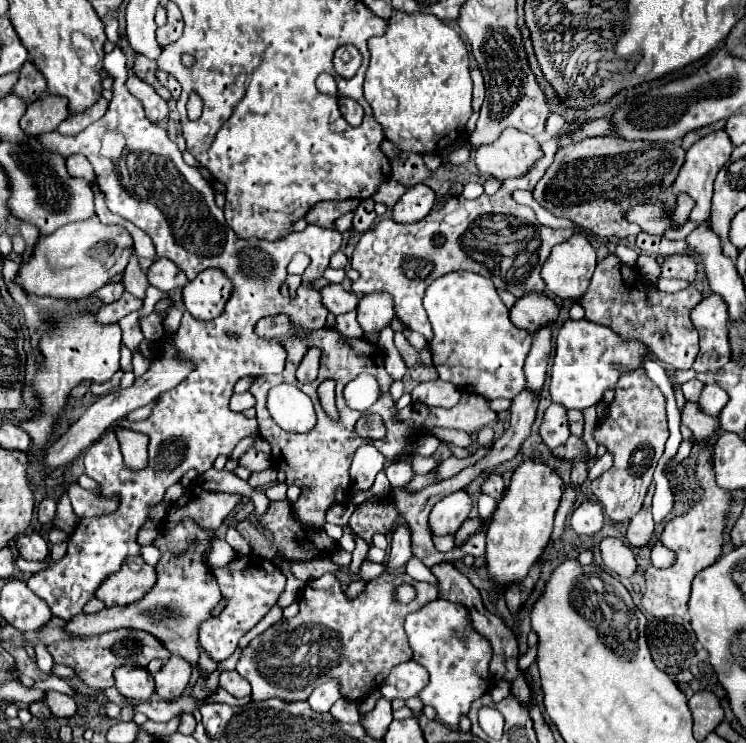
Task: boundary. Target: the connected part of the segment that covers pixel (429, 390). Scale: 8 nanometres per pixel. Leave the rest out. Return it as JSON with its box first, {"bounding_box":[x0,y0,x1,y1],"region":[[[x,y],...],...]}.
{"bounding_box":[412,380,460,408],"region":[[[444,380],[434,382],[420,382],[412,390],[412,402],[420,400],[428,407],[452,408],[460,400],[460,390],[454,384],[448,384]]]}

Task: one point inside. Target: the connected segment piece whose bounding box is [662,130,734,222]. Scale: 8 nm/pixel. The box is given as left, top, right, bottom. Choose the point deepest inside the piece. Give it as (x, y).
(703, 161)

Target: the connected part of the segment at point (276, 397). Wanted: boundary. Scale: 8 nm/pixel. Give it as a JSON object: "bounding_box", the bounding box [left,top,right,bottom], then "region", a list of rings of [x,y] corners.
{"bounding_box":[268,384,316,433],"region":[[[292,384],[274,386],[268,392],[268,410],[274,422],[291,433],[305,433],[316,424],[312,400]]]}

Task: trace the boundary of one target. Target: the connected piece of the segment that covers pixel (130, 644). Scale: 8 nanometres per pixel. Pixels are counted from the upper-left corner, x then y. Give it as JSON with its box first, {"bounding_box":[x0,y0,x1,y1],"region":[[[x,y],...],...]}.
{"bounding_box":[48,628,170,690],"region":[[[118,628],[114,632],[104,632],[100,636],[94,638],[86,638],[86,640],[64,640],[58,644],[48,646],[52,658],[56,664],[66,664],[70,668],[76,670],[78,678],[82,678],[92,690],[106,690],[110,686],[114,686],[114,670],[126,664],[132,666],[140,666],[146,668],[154,658],[160,660],[168,660],[170,652],[164,648],[164,644],[152,636],[150,632],[142,632],[142,630],[130,630],[130,628]]]}

